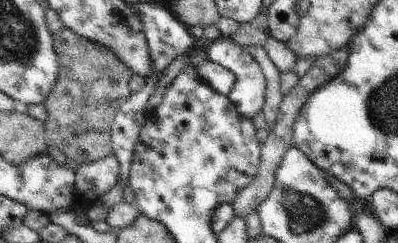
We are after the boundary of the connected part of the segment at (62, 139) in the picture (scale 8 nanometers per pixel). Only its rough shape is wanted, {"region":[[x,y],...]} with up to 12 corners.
{"region":[[63,28],[60,74],[42,106],[69,164],[114,155],[132,96],[112,50]]}

